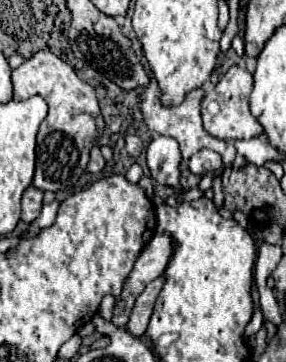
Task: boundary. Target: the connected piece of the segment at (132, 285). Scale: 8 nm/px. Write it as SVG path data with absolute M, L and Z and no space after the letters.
M155 235L151 243L145 247L145 251L141 253L141 257L137 259L133 271L129 273L123 285L121 297L115 301L113 317L111 317L113 325L117 325L119 329L127 327L127 321L137 297L153 279L163 275L163 269L167 267L169 257L171 257L171 241L167 241L167 237L163 235Z

